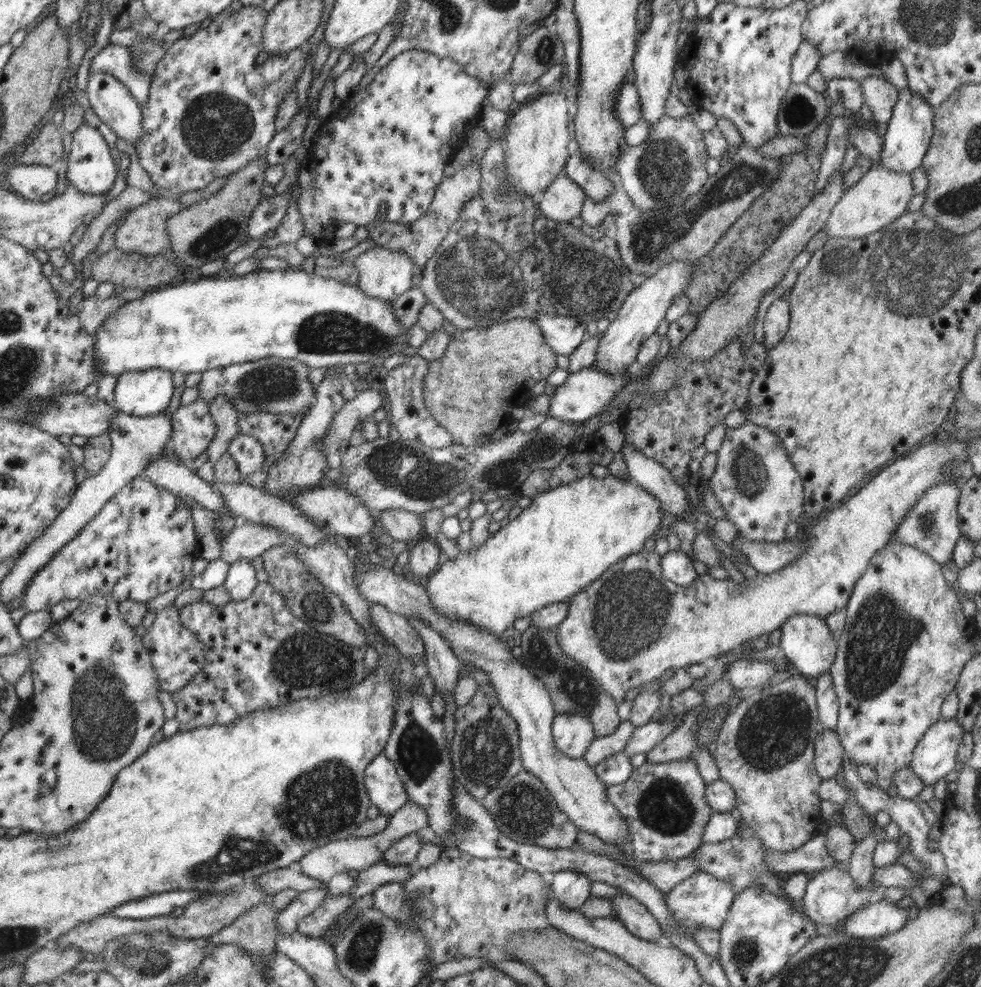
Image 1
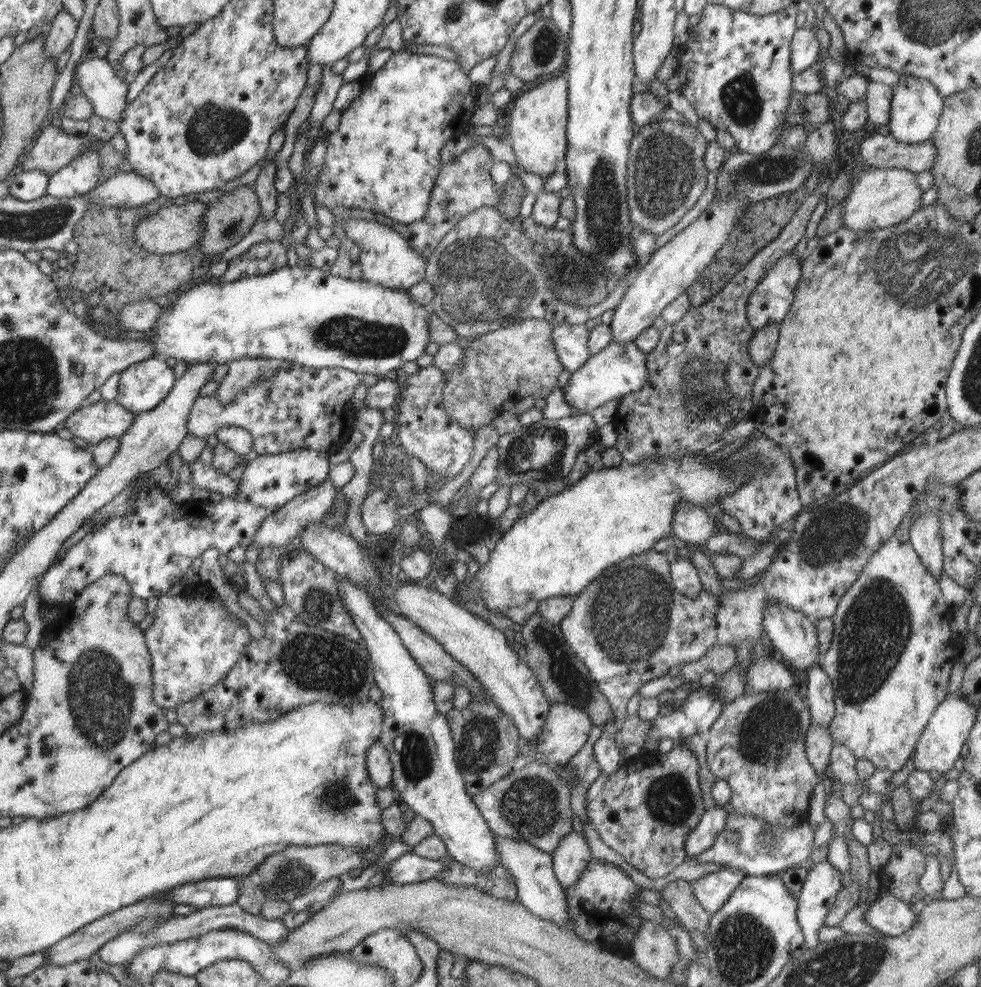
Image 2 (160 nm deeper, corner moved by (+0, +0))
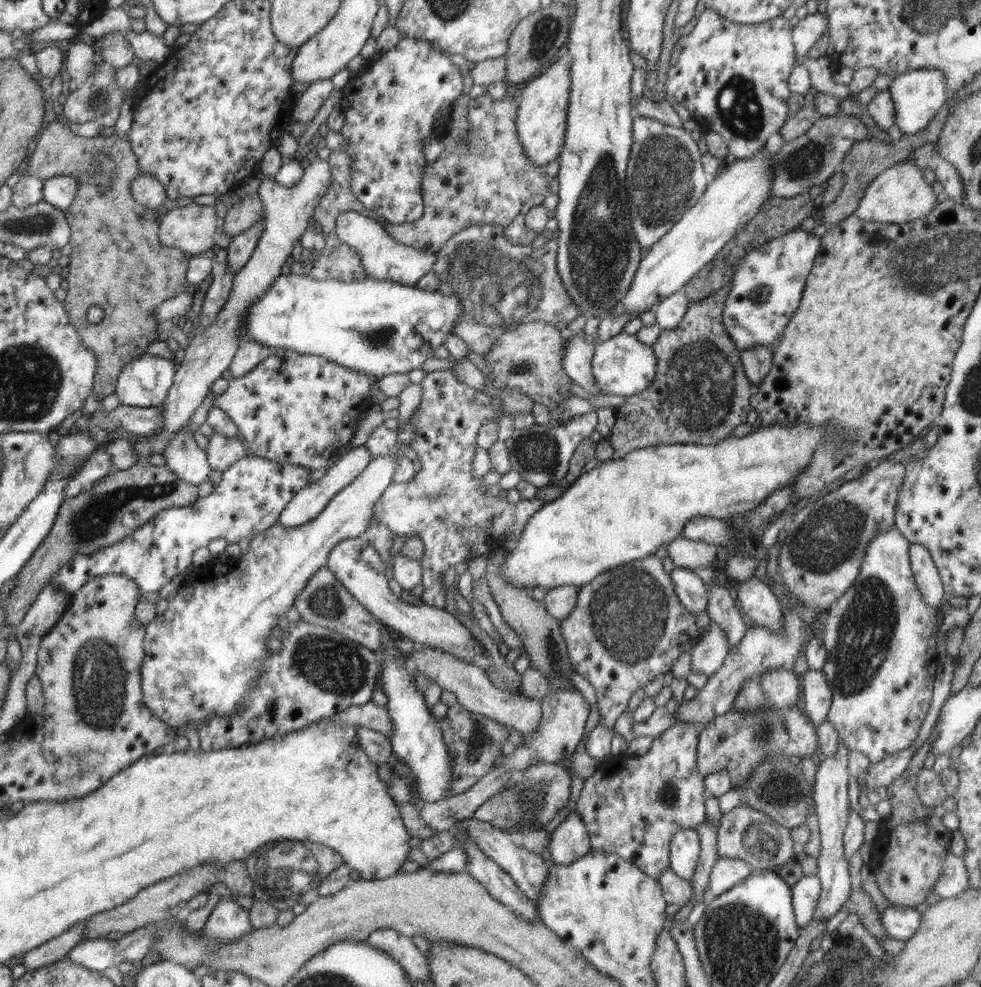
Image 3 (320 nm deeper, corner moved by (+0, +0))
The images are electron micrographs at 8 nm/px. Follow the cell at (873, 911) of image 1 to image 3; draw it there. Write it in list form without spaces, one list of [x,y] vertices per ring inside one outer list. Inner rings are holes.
[[[889,905],[881,921],[890,938],[906,941],[920,928],[921,915],[910,907]]]

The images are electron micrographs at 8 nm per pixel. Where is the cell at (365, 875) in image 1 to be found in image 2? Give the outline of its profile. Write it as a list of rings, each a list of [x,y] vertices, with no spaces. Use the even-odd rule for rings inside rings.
[[[413,852],[405,853],[404,855],[401,855],[398,859],[392,861],[391,865],[388,864],[388,868],[384,877],[384,882],[385,882],[386,877],[389,879],[387,882],[390,881],[390,883],[396,883],[396,884],[408,884],[408,883],[415,883],[415,882],[424,882],[426,879],[428,880],[436,879],[436,878],[439,878],[439,876],[443,873],[443,870],[445,870],[446,865],[447,865],[446,859],[445,860],[432,860],[428,858],[422,858],[422,856],[418,856],[417,854],[414,854]]]

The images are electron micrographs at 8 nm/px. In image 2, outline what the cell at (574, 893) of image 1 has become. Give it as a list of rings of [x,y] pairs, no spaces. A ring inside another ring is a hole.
[[[577,831],[565,834],[551,857],[553,871],[565,890],[580,878],[588,863],[594,860],[585,834]]]

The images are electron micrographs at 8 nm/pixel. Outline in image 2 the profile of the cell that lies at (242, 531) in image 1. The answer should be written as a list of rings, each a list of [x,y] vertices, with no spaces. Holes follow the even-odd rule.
[[[328,478],[318,486],[300,493],[292,500],[284,503],[278,510],[269,513],[257,529],[256,534],[253,535],[253,542],[256,542],[260,548],[286,546],[290,540],[298,538],[299,533],[304,532],[309,526],[322,522],[337,493],[338,490]]]

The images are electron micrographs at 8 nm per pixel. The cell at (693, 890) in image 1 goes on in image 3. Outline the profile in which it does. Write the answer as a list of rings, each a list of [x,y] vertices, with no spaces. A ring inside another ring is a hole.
[[[719,856],[709,876],[710,892],[714,897],[720,896],[754,871],[744,859]]]

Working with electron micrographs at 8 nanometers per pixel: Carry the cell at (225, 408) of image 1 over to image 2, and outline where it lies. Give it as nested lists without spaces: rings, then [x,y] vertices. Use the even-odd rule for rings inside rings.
[[[245,358],[228,362],[228,373],[219,383],[218,390],[214,396],[227,403],[236,398],[236,395],[253,384],[259,376],[265,372],[273,372],[284,364],[280,359],[269,358]]]

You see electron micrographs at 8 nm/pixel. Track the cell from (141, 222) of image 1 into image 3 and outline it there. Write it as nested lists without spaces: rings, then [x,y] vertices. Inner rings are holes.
[[[182,202],[170,211],[163,211],[162,223],[159,228],[159,239],[164,246],[180,249],[187,255],[202,254],[214,245],[214,235],[217,223],[217,213],[212,206],[200,206],[189,202]]]

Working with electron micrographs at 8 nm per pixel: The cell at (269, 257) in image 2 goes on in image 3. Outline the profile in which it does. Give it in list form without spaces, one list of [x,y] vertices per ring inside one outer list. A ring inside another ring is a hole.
[[[216,244],[210,249],[202,253],[202,256],[208,257],[212,263],[212,274],[210,280],[212,284],[208,286],[204,301],[202,302],[201,326],[208,328],[209,324],[215,320],[229,299],[232,292],[232,284],[238,271],[234,273],[227,266],[227,249],[218,247]]]

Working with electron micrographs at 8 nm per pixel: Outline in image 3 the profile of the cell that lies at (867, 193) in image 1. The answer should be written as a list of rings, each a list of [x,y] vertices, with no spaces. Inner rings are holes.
[[[901,161],[899,164],[878,174],[865,190],[865,195],[858,203],[853,215],[864,222],[887,222],[902,224],[928,216],[942,197],[924,181],[922,171],[914,164]]]

